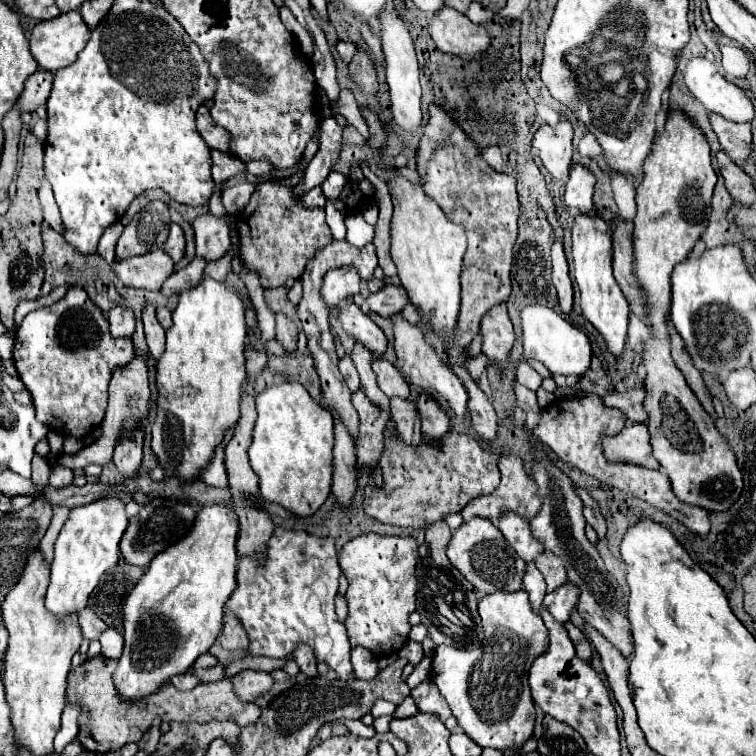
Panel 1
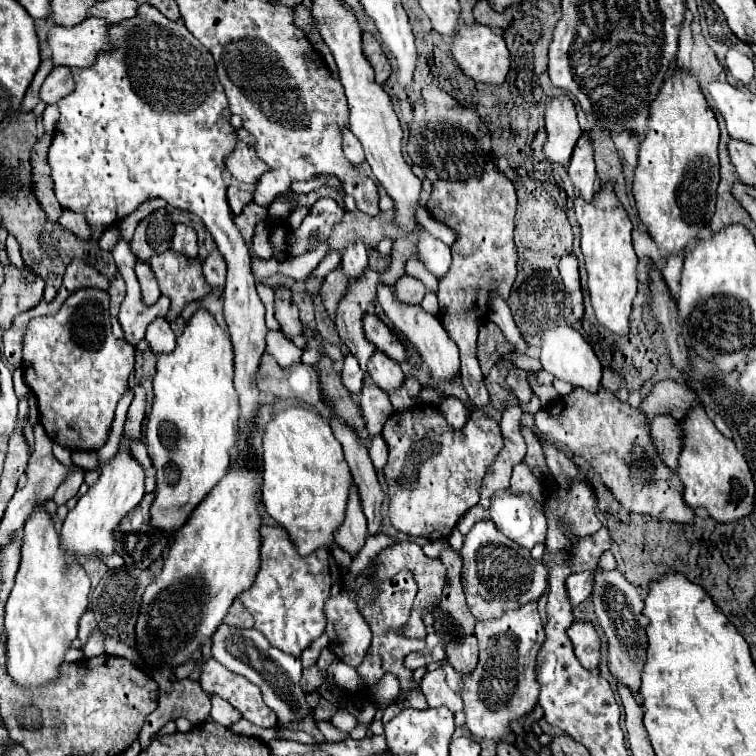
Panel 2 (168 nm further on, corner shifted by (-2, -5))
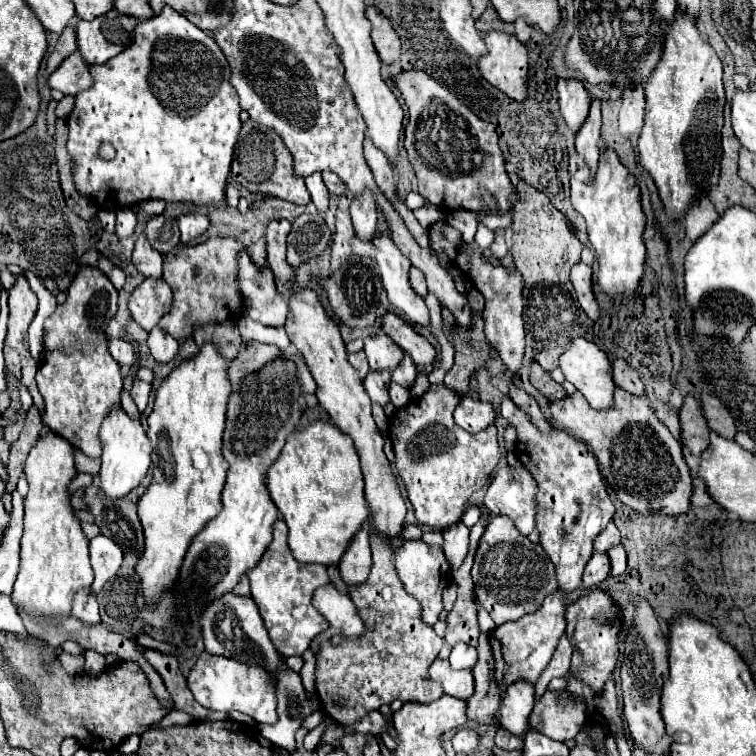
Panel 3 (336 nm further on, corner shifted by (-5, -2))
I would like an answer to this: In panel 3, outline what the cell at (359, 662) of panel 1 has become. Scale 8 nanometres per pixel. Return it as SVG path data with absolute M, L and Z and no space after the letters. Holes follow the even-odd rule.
M334 583L318 587L312 595L312 605L328 619L332 627L340 627L344 637L364 633L364 625L360 623L360 617L356 615L356 607L352 599L340 593L334 587Z

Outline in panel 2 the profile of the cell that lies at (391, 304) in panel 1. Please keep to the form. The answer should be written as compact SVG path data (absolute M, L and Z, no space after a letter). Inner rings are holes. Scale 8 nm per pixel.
M401 276L395 286L395 298L399 302L405 302L405 304L421 304L423 296L425 296L425 286L421 280L417 278L411 278L411 276Z

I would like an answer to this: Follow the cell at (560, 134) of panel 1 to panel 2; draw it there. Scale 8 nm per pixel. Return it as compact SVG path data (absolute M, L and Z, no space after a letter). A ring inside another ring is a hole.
M557 96L551 100L545 114L545 144L543 154L551 164L567 166L575 142L581 138L577 124L575 104L569 96Z

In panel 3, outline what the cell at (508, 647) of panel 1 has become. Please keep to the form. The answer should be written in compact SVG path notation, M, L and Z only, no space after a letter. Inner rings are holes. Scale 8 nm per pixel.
M556 591L544 599L538 611L524 615L524 619L516 623L504 623L490 633L490 645L496 661L496 679L502 691L518 679L528 679L534 683L540 677L542 669L550 663L550 657L560 637L564 635L566 605L568 605L568 597L562 591Z

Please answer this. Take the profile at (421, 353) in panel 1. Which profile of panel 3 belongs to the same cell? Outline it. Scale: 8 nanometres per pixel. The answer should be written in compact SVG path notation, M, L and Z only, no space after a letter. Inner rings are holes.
M376 233L370 239L374 247L374 259L380 269L380 277L384 283L384 289L388 293L388 299L392 305L400 309L400 313L406 315L408 321L418 325L428 325L430 315L424 299L416 295L416 291L410 287L408 271L412 267L410 259L396 247L392 241L392 233Z

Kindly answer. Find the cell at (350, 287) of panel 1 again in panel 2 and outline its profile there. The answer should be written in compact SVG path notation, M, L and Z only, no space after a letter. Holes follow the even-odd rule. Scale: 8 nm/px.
M357 240L357 242L351 242L347 244L345 248L345 254L343 254L343 260L341 260L341 268L343 268L343 274L349 282L355 282L357 278L361 278L361 274L367 270L367 246L365 242Z

